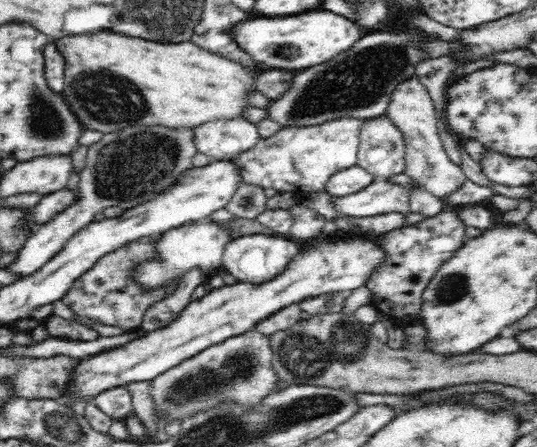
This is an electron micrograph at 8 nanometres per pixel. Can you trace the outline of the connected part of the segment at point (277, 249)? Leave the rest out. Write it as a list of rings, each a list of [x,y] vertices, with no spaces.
[[[266,234],[240,236],[226,244],[222,266],[231,276],[237,278],[238,282],[258,285],[278,277],[287,268],[287,265],[290,265],[297,252],[297,241],[283,237]]]

